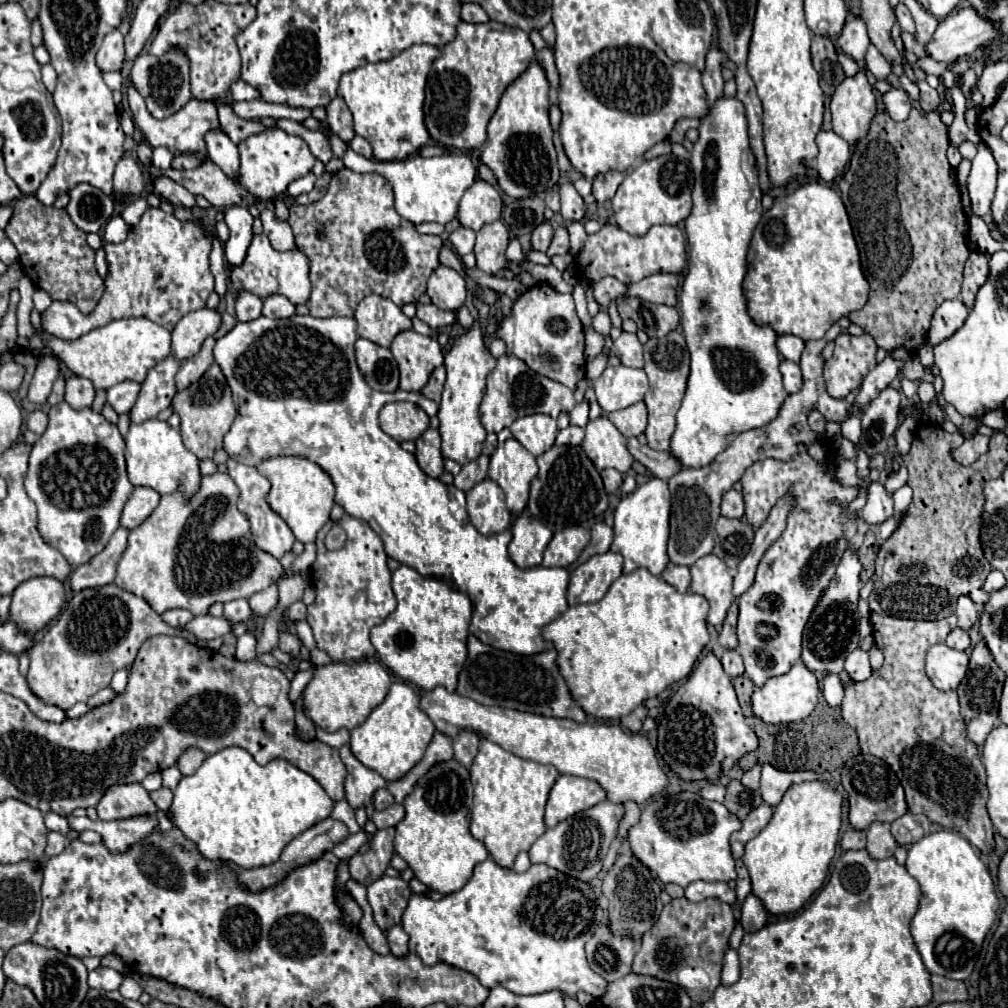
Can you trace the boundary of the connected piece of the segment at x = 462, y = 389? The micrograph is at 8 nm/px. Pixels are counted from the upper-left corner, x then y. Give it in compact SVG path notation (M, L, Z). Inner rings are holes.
M478 325L470 327L470 331L464 331L462 335L454 337L450 351L446 351L446 355L444 355L446 383L444 383L440 409L438 409L442 455L460 465L474 461L482 453L486 431L480 423L480 403L482 403L482 397L486 391L486 377L494 365L496 365L496 359L484 345L484 333L482 333L482 327L478 327Z

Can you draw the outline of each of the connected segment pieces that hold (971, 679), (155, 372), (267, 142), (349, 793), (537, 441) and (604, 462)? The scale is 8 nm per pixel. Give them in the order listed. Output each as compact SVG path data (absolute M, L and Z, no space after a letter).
M980 641L972 651L970 669L966 673L966 679L956 689L958 699L960 699L960 713L962 713L962 719L966 723L966 737L978 747L984 745L988 733L998 725L998 703L1000 703L1004 679L1006 679L1004 671L994 663L986 643Z
M168 355L164 361L160 361L156 367L148 371L138 401L130 411L132 423L142 423L146 419L152 419L170 405L172 397L176 395L174 377L178 369L180 369L180 361L174 355Z
M274 127L258 135L248 137L238 145L240 149L240 183L258 199L274 199L286 191L286 187L304 175L308 175L316 163L316 157L308 149L308 143L298 135L288 135L286 131Z
M350 745L340 747L340 757L342 757L342 761L346 765L346 771L348 771L348 777L346 777L346 783L344 783L344 787L346 787L346 801L354 809L368 805L372 801L372 797L374 797L374 791L386 787L386 779L380 773L364 767L352 755Z
M526 415L516 419L510 431L532 455L538 457L554 445L558 427L550 415Z
M606 415L586 425L582 447L598 471L614 467L620 473L628 473L632 469L634 457L628 451L628 439L614 427L614 423Z

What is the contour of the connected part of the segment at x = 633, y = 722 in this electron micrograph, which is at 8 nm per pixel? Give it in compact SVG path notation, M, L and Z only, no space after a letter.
M644 705L636 707L630 715L624 715L624 717L622 717L622 727L626 727L628 731L638 733L638 731L642 729L642 721L646 719L646 713L648 713L648 709L646 709Z

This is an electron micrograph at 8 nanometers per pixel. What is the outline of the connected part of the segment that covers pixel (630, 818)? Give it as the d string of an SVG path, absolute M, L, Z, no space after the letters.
M628 801L628 803L624 803L624 809L626 809L626 813L624 813L624 819L620 821L618 835L626 835L628 829L640 821L640 805L638 803Z

